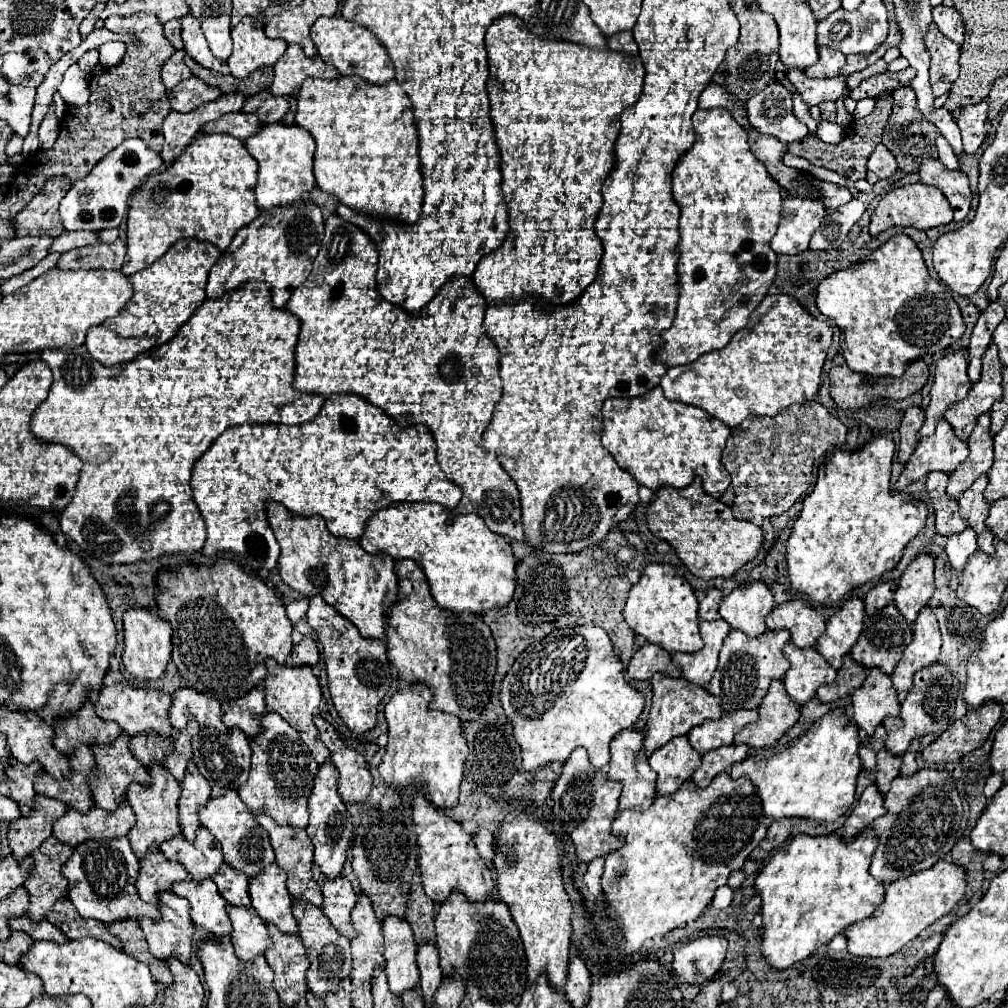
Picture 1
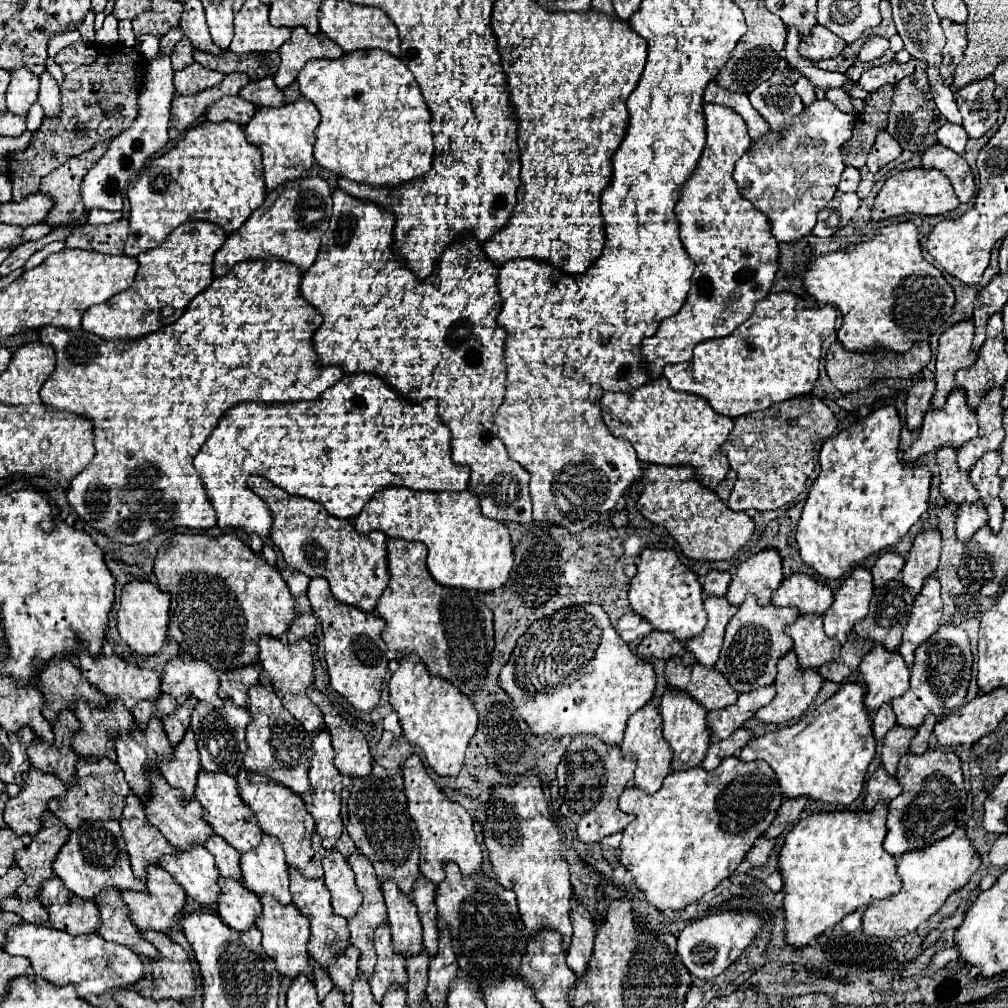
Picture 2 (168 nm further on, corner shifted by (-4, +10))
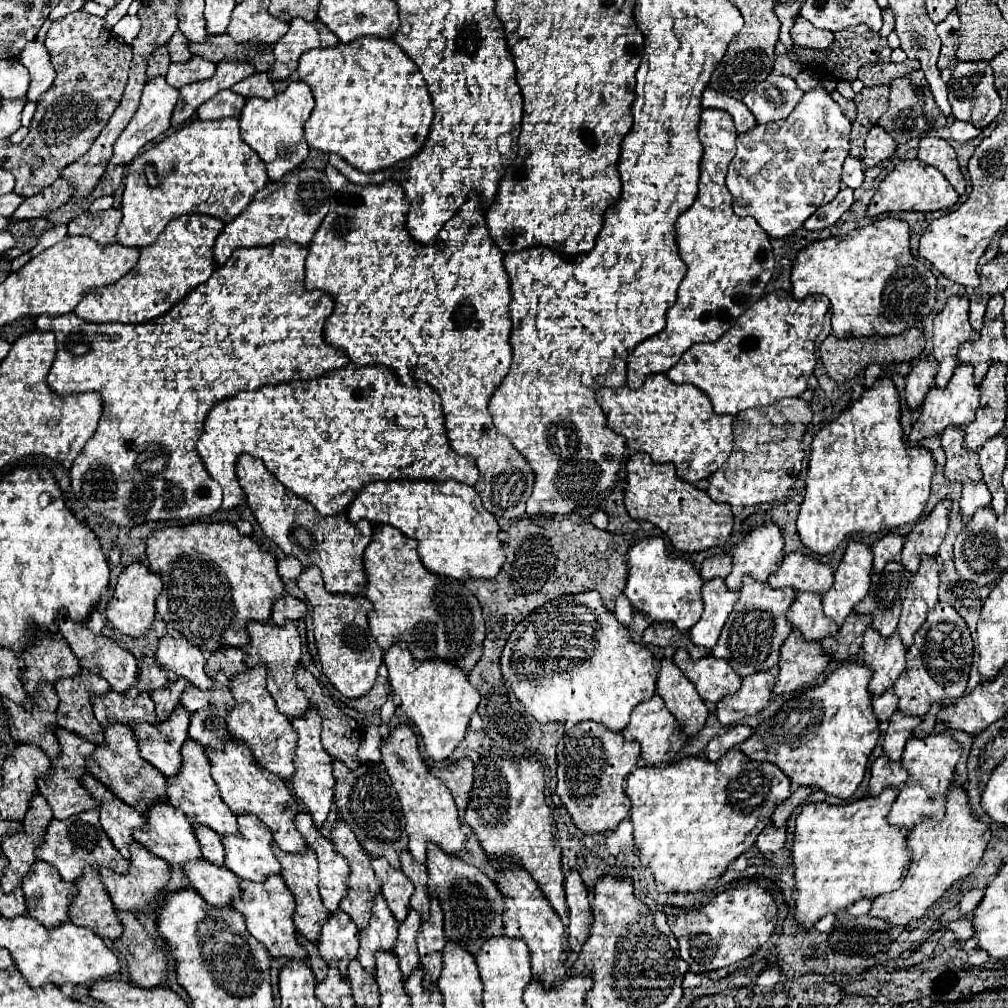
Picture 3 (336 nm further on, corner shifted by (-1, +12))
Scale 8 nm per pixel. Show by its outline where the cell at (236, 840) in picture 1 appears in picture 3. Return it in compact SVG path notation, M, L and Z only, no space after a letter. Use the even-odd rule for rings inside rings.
M187 737L187 741L181 747L181 757L183 757L181 769L177 771L177 775L169 777L169 801L173 803L173 807L181 809L193 825L195 823L207 825L219 835L237 833L237 817L219 797L217 785L211 777L211 763L209 763L207 755L203 753L203 745Z

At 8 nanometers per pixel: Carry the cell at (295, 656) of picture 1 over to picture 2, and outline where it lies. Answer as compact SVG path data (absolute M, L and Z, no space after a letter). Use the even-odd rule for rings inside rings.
M298 615L292 623L290 623L290 629L286 633L286 639L288 643L296 641L296 639L304 639L304 637L312 637L316 631L316 617L314 615Z

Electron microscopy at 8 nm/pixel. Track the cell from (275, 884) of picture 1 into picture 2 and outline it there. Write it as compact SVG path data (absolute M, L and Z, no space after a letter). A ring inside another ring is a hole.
M264 835L260 845L240 859L242 883L256 895L272 895L282 905L292 903L288 891L288 865L284 849L276 837Z

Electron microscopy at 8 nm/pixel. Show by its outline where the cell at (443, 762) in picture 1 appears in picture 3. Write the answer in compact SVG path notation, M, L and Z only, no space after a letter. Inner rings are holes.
M395 643L385 651L385 665L389 669L391 691L399 699L399 707L407 719L419 731L427 755L443 761L463 741L469 719L481 699L479 691L469 683L465 671L453 667L453 663L445 663L445 659L415 659L405 643Z

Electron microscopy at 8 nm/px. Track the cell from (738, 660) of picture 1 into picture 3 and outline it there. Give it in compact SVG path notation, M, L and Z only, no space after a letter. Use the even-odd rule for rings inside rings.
M745 575L739 593L741 597L735 603L733 611L729 613L729 619L721 631L721 637L711 653L721 659L727 659L729 665L741 677L747 677L757 671L767 671L779 663L781 645L791 633L785 613L795 599L795 591L791 587L777 591L777 589L771 589L769 583L761 583L761 581L755 581L751 575Z

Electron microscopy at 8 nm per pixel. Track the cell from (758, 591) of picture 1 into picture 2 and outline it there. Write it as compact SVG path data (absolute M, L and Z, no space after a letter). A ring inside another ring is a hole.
M774 549L762 551L746 559L736 569L736 577L732 577L726 599L730 605L740 607L746 595L754 595L760 605L770 603L772 591L776 591L782 583L782 559Z

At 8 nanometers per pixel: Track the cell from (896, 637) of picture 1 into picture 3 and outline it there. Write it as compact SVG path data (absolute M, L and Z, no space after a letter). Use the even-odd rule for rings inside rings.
M897 561L887 563L883 573L871 575L871 587L867 597L855 607L857 613L869 613L871 625L889 637L897 629L901 615L901 603L905 599L905 589L909 583L909 571Z

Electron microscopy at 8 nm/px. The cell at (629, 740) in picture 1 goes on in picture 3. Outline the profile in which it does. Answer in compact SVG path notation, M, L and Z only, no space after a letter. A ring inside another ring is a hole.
M653 695L649 701L643 701L643 703L639 703L633 709L631 721L623 729L623 737L627 741L639 741L641 743L641 761L647 767L657 767L657 765L673 763L677 753L679 753L679 749L687 743L685 731L681 731L681 725L669 713L669 709L665 707L665 703L663 703L663 699L659 695Z

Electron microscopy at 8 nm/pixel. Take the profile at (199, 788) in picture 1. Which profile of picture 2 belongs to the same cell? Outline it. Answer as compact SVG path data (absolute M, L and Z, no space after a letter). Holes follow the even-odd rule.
M188 729L182 743L174 747L174 759L160 761L160 775L168 781L168 785L182 791L184 801L190 801L194 799L200 769L200 753L194 743L194 733Z

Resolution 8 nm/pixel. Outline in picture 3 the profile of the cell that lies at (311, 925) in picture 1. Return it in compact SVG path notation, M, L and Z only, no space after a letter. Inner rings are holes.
M273 845L273 853L277 857L277 861L281 863L281 877L287 883L287 889L293 893L295 897L295 913L293 913L293 921L295 927L301 935L305 935L311 941L317 941L321 925L325 923L325 917L329 915L329 911L325 909L325 905L321 903L319 897L319 889L317 889L317 855L313 849L305 849L303 853L285 853L281 851L277 845Z

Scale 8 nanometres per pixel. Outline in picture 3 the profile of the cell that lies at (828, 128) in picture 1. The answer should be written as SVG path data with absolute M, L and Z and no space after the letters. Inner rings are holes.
M815 85L807 91L793 113L775 123L755 125L747 133L737 135L737 155L729 163L727 189L733 197L733 211L739 217L753 217L769 237L785 237L809 219L817 207L829 203L839 193L841 187L841 167L849 155L849 131L851 121L841 113L839 105L823 89Z

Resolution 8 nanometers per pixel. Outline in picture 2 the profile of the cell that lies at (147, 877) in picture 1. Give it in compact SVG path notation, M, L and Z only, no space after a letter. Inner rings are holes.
M134 795L126 799L120 827L130 853L132 871L142 881L146 881L148 865L158 865L158 859L162 855L176 853L176 849L172 849L172 845L162 837L162 833L148 823L144 807L136 805Z

